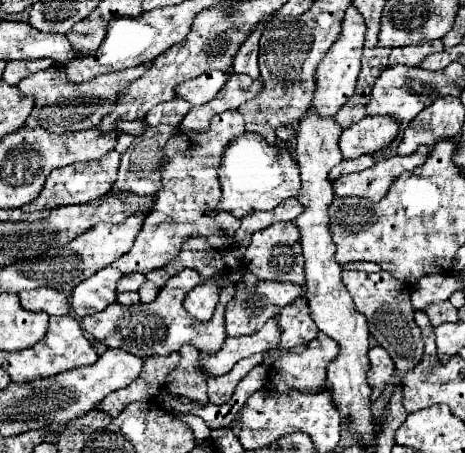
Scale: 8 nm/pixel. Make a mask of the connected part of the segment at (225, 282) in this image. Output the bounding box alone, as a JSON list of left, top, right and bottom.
[82,268,234,358]

